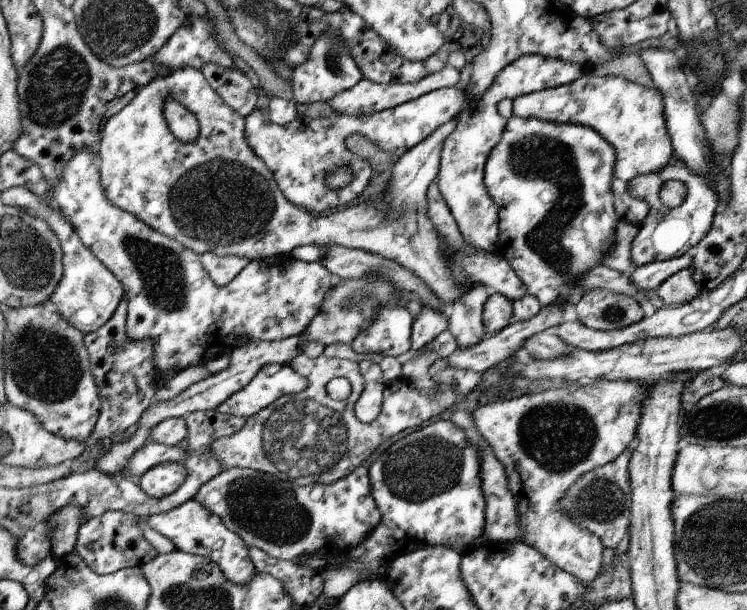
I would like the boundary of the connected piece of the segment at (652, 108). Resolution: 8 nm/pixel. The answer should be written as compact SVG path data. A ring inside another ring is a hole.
M587 73L569 84L512 98L512 114L521 118L535 117L543 121L583 125L602 135L616 150L614 180L610 182L615 211L619 220L639 226L649 207L644 200L630 193L629 182L640 174L659 170L672 156L663 103L657 89L643 88L619 76L598 77Z

